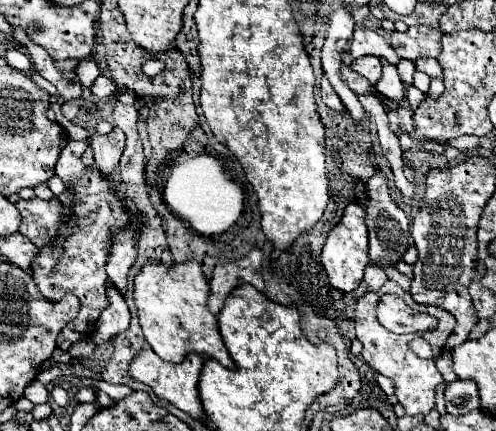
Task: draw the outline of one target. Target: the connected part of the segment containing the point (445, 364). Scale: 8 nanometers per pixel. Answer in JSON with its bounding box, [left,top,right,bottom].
[437,352,457,382]

